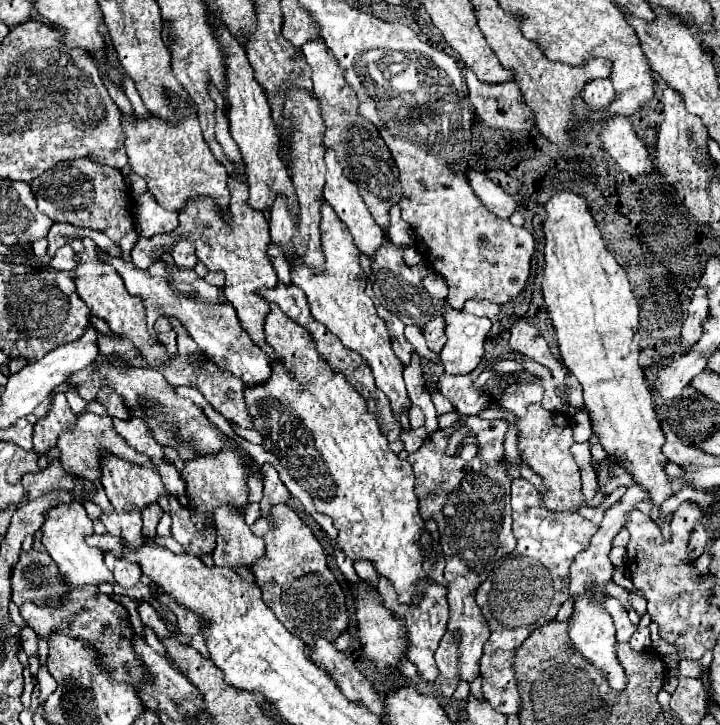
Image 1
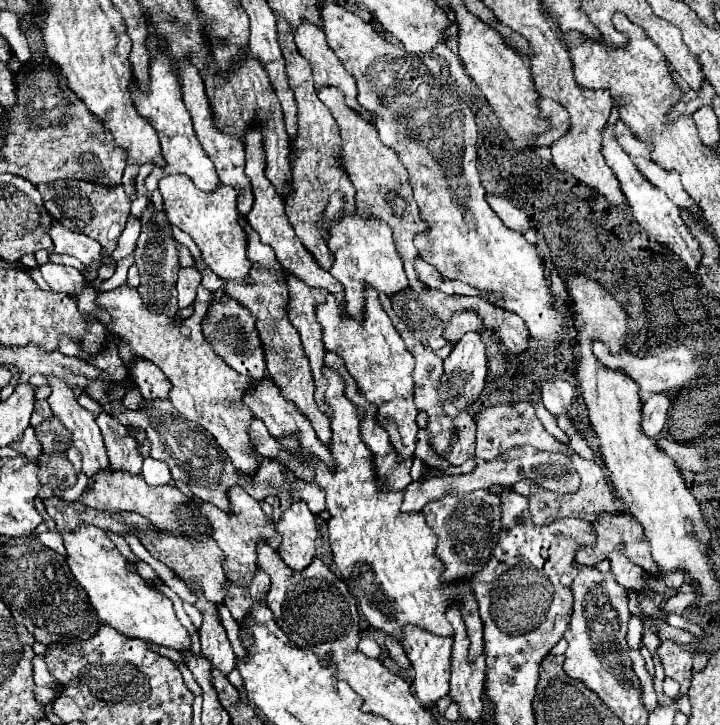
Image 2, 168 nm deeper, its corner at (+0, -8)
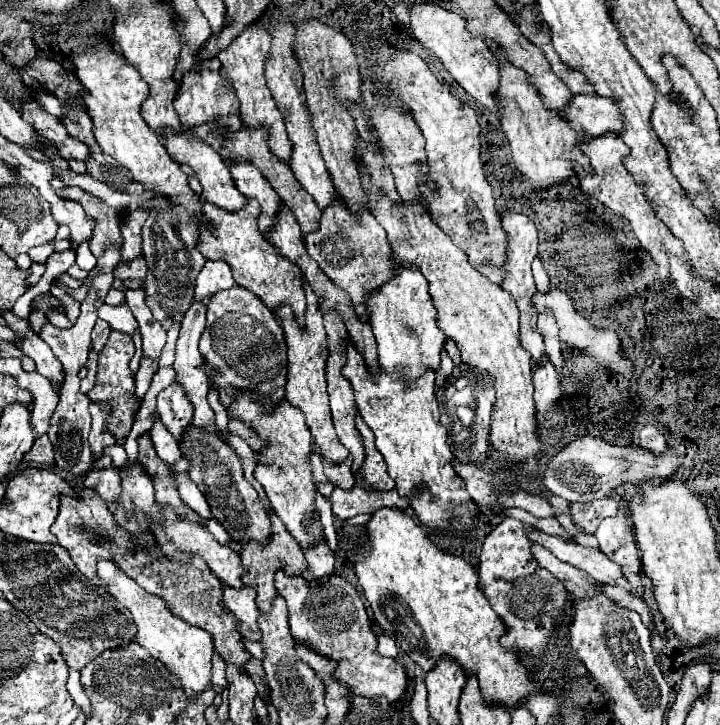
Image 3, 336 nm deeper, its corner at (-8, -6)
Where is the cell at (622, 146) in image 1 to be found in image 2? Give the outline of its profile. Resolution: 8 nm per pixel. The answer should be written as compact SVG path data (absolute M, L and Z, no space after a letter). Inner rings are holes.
M613 106L611 108L611 116L607 118L607 126L601 128L601 136L603 136L603 156L605 156L605 162L613 168L617 180L621 182L621 190L623 194L627 196L627 202L629 202L629 208L633 212L633 218L639 222L639 226L659 244L667 246L669 250L673 250L685 264L691 272L697 272L699 268L699 260L701 260L701 252L699 252L699 244L695 242L695 238L687 232L687 226L683 224L681 216L679 216L679 208L667 198L667 194L663 190L659 190L657 186L651 186L651 182L635 168L633 160L629 158L627 152L623 152L623 148L619 148L619 142L615 140L613 136L613 128L615 124L619 122L619 106Z

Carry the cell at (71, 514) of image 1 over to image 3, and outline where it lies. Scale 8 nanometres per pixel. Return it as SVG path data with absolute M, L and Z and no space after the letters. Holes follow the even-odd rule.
M109 560L97 562L97 576L107 584L107 592L121 602L133 616L133 622L137 626L137 642L151 652L151 656L165 664L165 668L175 674L183 686L183 692L187 698L197 698L201 692L209 690L213 686L211 682L211 668L213 668L213 638L205 630L191 626L183 622L181 618L175 618L161 598L149 594L143 590L133 578L129 578L123 570L119 570Z

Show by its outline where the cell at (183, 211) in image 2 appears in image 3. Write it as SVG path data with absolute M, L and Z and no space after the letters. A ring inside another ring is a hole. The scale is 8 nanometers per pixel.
M249 200L249 204L239 212L227 212L219 206L213 206L209 202L203 202L205 216L215 224L213 230L207 230L205 226L199 228L199 250L209 260L223 260L233 270L233 278L239 286L251 290L257 294L263 304L271 310L277 310L283 304L289 304L295 320L303 324L305 316L305 290L301 280L301 270L291 264L287 258L279 256L277 248L267 242L257 228L257 216L259 216L259 202Z

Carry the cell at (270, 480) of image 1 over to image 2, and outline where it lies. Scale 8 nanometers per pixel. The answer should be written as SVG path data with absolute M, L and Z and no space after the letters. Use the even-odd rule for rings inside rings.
M293 500L287 510L281 510L281 520L275 522L275 532L281 536L279 554L293 570L303 570L315 556L315 516L303 500Z

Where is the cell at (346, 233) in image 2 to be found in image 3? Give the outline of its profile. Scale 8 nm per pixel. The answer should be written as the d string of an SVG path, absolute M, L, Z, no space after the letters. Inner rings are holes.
M401 266L399 276L391 278L367 298L367 308L371 314L371 328L379 346L379 364L387 372L399 370L405 382L415 382L427 372L437 374L441 364L441 350L447 336L437 326L437 312L431 306L427 280L417 268Z

